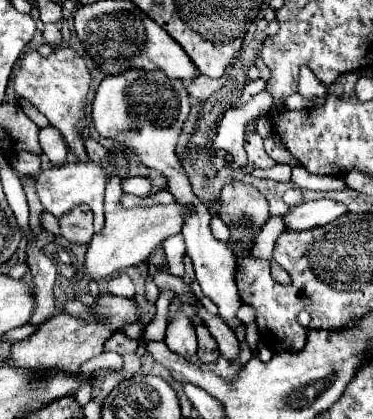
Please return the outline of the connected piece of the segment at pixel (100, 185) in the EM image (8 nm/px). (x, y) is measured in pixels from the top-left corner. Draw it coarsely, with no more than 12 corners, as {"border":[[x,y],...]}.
{"border":[[88,162],[46,168],[36,192],[46,212],[88,204],[104,222],[104,172]]}

